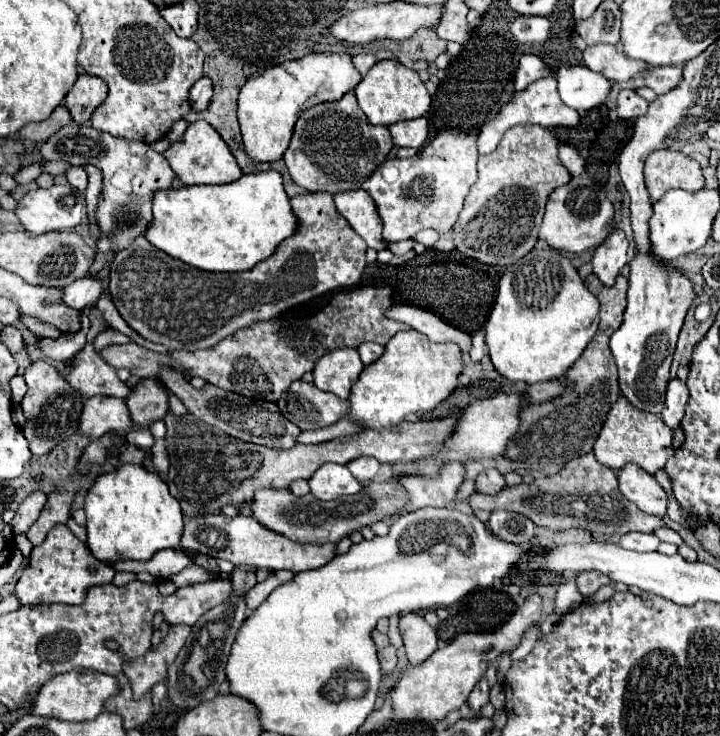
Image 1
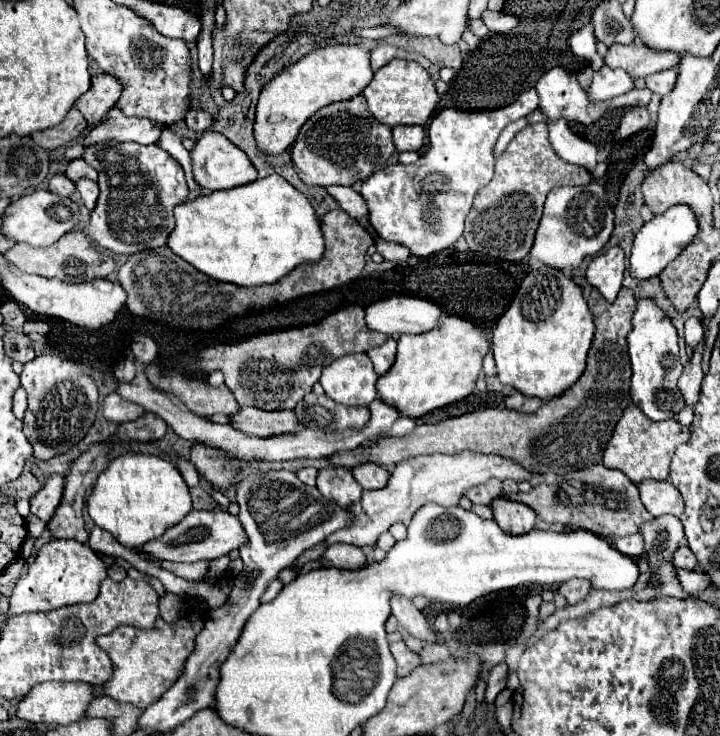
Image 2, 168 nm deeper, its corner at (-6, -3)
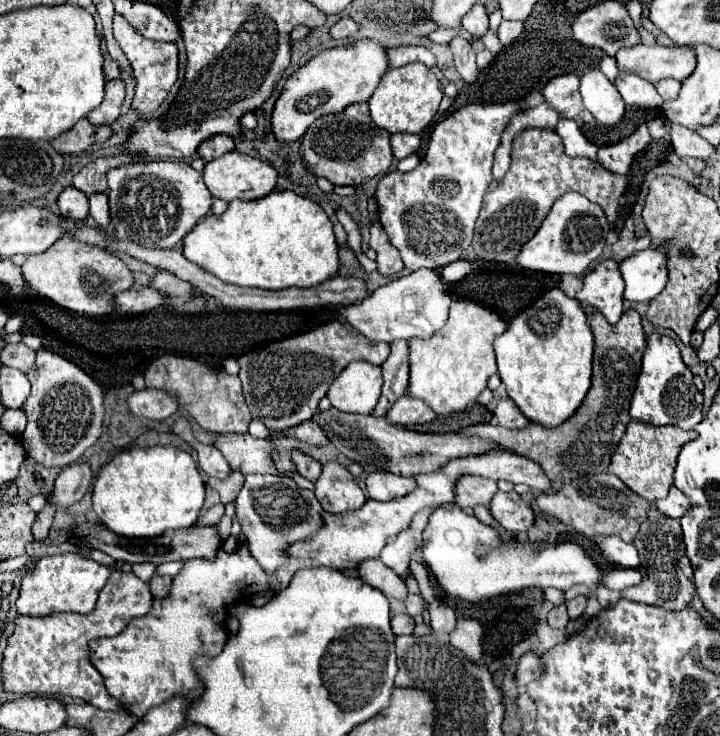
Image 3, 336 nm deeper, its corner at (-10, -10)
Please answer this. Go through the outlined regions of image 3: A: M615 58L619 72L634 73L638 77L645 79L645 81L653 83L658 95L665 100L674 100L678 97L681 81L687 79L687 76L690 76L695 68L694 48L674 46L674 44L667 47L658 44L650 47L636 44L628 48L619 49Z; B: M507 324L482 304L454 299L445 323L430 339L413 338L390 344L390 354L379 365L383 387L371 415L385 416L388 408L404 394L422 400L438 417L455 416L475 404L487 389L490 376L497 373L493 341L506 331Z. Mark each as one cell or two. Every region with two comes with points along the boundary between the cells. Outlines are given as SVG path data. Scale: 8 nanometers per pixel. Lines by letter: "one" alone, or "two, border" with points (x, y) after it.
A: two, border (680, 82), (675, 78), (667, 77), (658, 80), (654, 84)
B: two, border (407, 341), (408, 367), (407, 393)

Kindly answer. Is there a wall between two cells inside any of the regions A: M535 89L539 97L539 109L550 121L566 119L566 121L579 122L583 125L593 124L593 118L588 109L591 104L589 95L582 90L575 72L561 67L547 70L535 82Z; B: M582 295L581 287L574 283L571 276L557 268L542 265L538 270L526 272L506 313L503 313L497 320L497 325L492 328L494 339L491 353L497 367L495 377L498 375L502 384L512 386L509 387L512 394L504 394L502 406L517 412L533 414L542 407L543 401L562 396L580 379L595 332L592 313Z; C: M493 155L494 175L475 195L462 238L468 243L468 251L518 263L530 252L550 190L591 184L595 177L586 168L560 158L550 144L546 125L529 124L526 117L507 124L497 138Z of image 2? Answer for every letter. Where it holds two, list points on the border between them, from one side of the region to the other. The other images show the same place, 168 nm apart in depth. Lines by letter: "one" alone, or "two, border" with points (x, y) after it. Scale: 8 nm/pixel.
A: one
B: two, border (512, 390), (517, 390), (529, 397), (537, 397), (542, 401)
C: two, border (529, 124), (525, 125), (509, 141), (503, 152), (495, 157)

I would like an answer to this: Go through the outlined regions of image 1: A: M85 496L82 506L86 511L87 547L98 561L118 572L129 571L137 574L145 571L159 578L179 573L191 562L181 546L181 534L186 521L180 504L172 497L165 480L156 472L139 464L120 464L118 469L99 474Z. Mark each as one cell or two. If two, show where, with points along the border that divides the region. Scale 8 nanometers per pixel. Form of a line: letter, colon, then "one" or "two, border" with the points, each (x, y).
A: two, border (182, 550), (162, 548), (149, 560), (125, 560), (117, 562), (112, 567)

